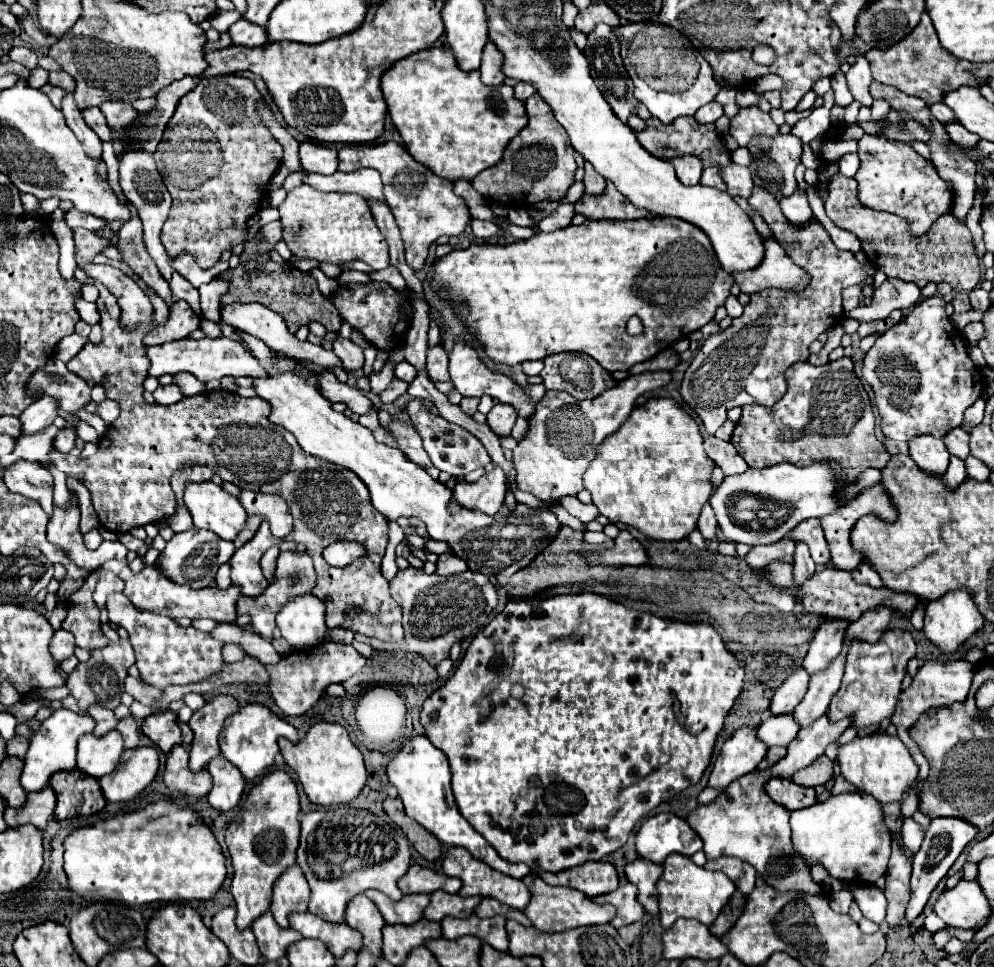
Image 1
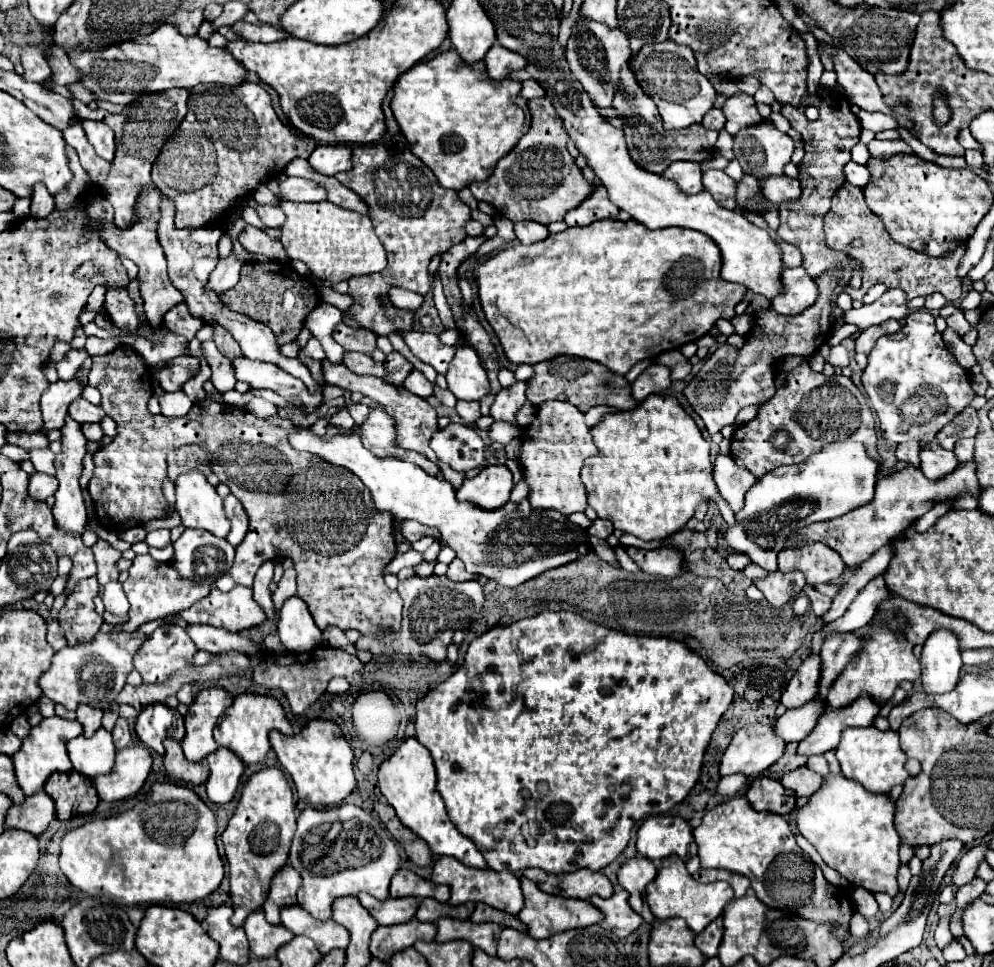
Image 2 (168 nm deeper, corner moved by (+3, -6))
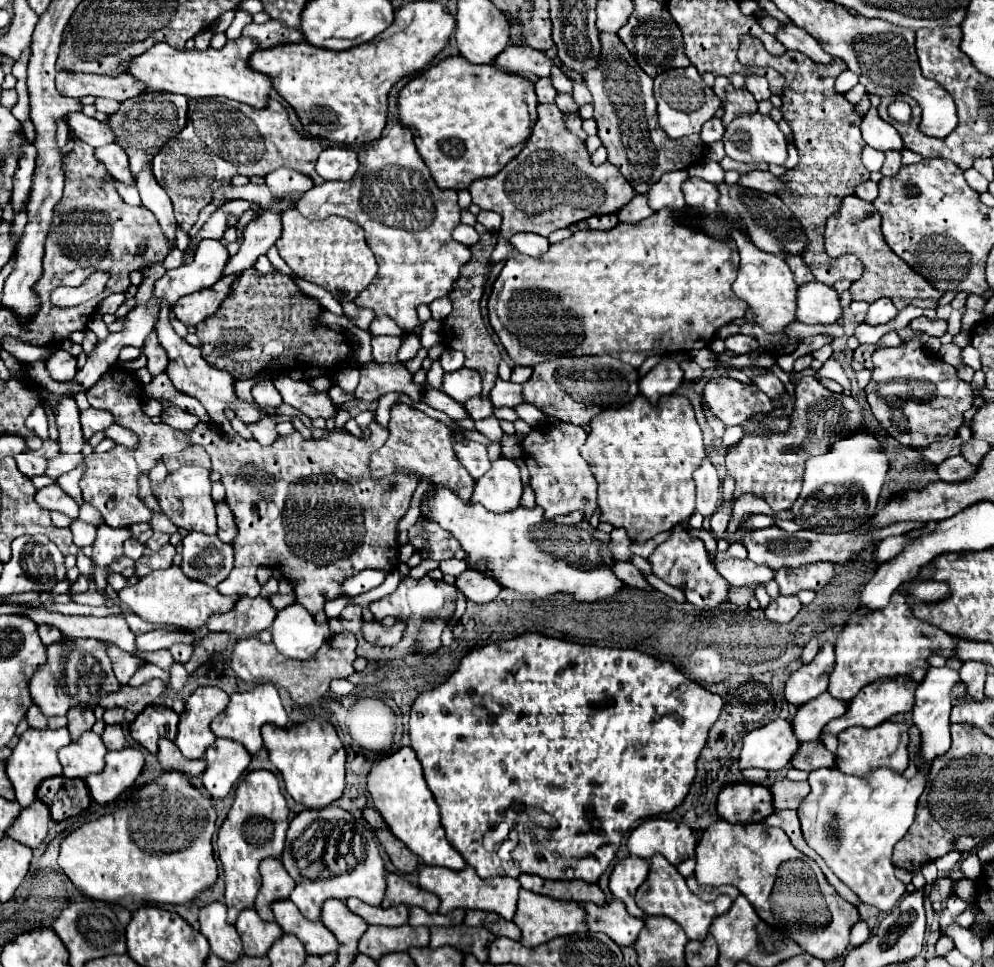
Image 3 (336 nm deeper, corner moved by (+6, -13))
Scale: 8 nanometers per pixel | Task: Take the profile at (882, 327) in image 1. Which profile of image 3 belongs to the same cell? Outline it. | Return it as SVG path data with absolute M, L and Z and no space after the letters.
M877 343L877 345L859 345L859 349L853 353L853 359L859 361L863 367L871 369L871 355L877 347L881 347L883 343Z

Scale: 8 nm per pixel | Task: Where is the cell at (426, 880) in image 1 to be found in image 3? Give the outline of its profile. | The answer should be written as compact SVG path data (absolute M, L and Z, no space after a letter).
M387 873L385 881L387 881L387 889L385 889L385 897L383 897L381 907L403 903L403 905L409 905L409 907L417 905L417 907L421 907L429 913L437 911L439 899L433 893L411 885L409 881L405 881L403 877L399 877L395 873Z

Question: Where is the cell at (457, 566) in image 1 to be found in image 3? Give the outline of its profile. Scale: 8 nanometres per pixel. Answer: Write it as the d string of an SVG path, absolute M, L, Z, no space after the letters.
M467 569L457 577L457 587L463 591L463 595L469 601L475 601L475 603L489 603L501 591L501 585L497 585L497 581L473 569Z

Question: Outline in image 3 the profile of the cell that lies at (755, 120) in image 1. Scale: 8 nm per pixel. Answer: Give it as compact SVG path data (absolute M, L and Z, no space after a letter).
M727 85L725 87L723 109L725 109L723 125L729 125L741 113L755 113L757 111L757 101L755 101L755 97L745 87L737 89L733 85Z

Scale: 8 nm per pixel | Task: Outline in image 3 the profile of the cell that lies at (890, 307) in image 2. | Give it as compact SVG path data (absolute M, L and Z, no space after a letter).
M877 299L877 303L871 303L869 313L865 317L865 323L869 325L883 325L889 323L897 315L897 307L889 299Z

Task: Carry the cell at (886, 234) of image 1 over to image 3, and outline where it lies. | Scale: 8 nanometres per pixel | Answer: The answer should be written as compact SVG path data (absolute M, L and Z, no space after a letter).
M849 195L843 199L841 209L827 221L825 249L827 249L829 257L839 257L839 255L851 253L861 259L861 263L863 263L861 281L851 283L853 301L873 303L881 297L889 297L897 309L903 309L907 305L921 307L921 309L939 307L941 293L929 281L925 281L921 275L917 275L909 265L905 265L905 261L901 261L885 243L885 237L881 233L881 215L869 201L861 201L855 195Z

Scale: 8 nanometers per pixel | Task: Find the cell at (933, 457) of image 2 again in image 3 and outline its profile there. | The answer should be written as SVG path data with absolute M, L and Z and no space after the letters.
M961 455L949 457L937 465L937 475L947 483L967 481L975 471L977 471L977 467L969 465L969 461L965 461L965 457L961 457Z

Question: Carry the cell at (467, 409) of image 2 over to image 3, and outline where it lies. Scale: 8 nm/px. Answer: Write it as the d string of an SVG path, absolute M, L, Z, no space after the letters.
M473 397L473 399L469 399L465 403L465 407L467 407L467 411L469 411L473 421L493 415L493 403L489 401L489 397L485 397L485 399L483 397Z

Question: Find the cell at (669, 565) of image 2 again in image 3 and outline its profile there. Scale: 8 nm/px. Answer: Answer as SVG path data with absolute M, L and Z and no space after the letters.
M683 525L675 527L675 537L669 537L665 543L657 545L657 549L651 553L649 561L653 565L653 573L659 579L663 579L665 583L675 585L675 587L681 587L683 583L687 585L685 595L687 595L689 603L693 603L701 609L715 609L721 603L729 601L731 585L715 569L715 563L713 563L711 555L707 553L703 541L697 539L695 535L691 535Z

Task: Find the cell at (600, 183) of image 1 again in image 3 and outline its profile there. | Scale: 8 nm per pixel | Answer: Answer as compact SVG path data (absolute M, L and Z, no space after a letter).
M613 213L613 215L593 215L593 217L577 223L577 225L571 225L569 229L571 231L577 231L577 229L613 229L617 225L619 225L619 219Z

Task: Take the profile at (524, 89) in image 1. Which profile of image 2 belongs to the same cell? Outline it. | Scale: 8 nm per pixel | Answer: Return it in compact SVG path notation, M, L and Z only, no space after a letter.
M524 80L522 82L522 90L520 90L520 96L522 98L526 98L526 100L530 100L530 98L540 98L540 96L544 96L546 92L542 90L542 86L540 84L536 84L536 80Z

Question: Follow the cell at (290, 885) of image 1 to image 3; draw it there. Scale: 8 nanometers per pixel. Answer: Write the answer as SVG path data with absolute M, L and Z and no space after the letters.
M273 857L261 861L259 873L261 873L261 889L255 899L255 911L263 921L273 921L271 903L289 897L289 893L293 891L293 879L289 877L289 873L285 873L281 861Z

